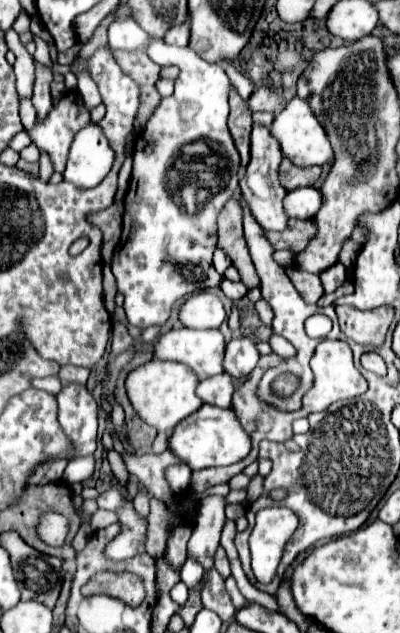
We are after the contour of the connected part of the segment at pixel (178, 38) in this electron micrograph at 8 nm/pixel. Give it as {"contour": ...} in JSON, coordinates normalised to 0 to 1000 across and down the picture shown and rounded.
{"contour":[[[465,32],[460,38],[430,41],[410,57],[410,66],[435,70],[435,73],[465,73],[470,63],[475,63],[475,32]]]}

